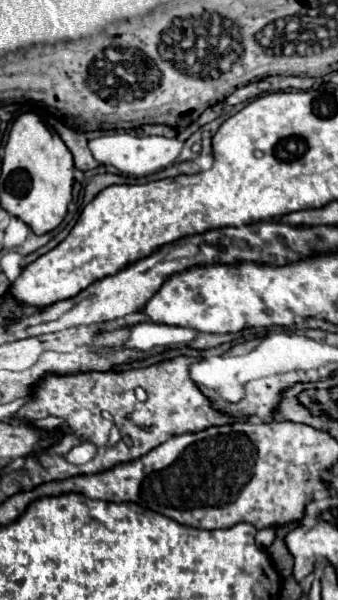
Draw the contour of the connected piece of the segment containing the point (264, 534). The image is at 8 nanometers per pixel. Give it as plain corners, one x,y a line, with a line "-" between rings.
275,527
258,530
258,534
256,534
256,544
258,544
260,548
268,548
268,546
272,544
272,540
275,539
275,536
276,536

